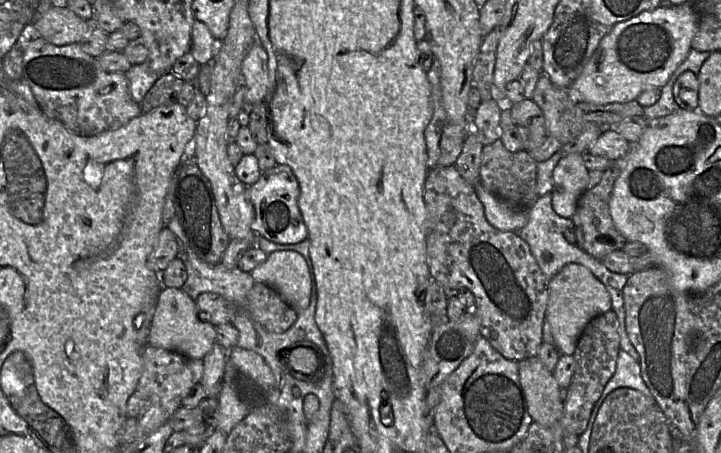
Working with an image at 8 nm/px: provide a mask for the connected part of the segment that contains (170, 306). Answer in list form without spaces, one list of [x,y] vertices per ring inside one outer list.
[[[163,287],[153,316],[148,345],[203,360],[216,341],[216,327],[198,318],[196,302],[182,289]]]

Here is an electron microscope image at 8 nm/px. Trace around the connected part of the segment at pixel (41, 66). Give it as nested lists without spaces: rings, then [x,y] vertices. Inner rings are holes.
[[[39,36],[23,41],[23,78],[30,86],[39,107],[49,118],[61,122],[68,130],[80,136],[95,136],[117,130],[141,114],[140,105],[131,98],[125,73],[104,71],[96,58],[85,53],[78,43],[56,46]]]

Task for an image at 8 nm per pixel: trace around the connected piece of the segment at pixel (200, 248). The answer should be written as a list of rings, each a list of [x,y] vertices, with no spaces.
[[[195,156],[181,163],[177,175],[174,208],[175,216],[196,255],[211,265],[221,263],[230,239],[220,221],[210,181],[199,169]]]

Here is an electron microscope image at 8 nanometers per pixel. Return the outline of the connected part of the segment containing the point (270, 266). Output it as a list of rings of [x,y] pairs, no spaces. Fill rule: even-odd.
[[[292,250],[274,251],[252,270],[254,282],[273,287],[297,312],[305,310],[311,298],[311,277],[305,258]]]

